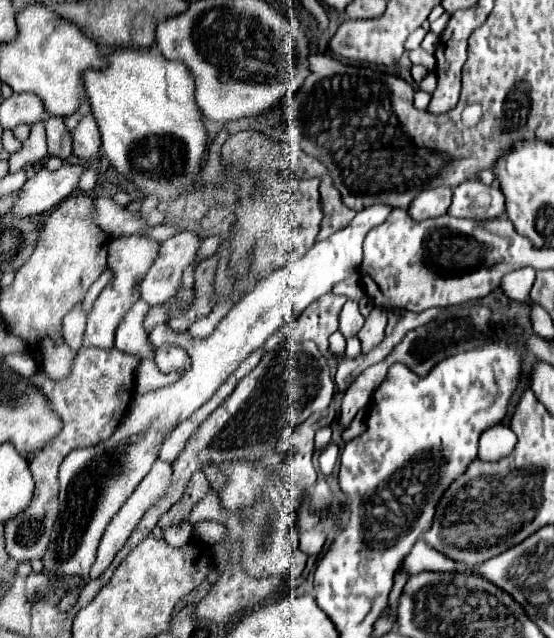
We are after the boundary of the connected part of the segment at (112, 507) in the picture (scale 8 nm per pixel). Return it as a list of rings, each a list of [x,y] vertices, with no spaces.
[[[373,204],[351,220],[351,224],[331,238],[315,244],[303,258],[271,272],[257,286],[241,298],[241,302],[219,322],[215,332],[205,340],[191,340],[187,332],[173,334],[167,324],[155,326],[149,332],[153,344],[177,344],[191,356],[191,370],[181,376],[175,384],[165,388],[135,394],[129,412],[117,426],[115,434],[95,446],[73,450],[59,468],[59,518],[51,532],[51,544],[43,556],[45,570],[53,576],[79,574],[83,584],[89,582],[89,570],[97,556],[99,540],[107,528],[107,522],[119,512],[125,500],[133,494],[137,484],[151,470],[153,462],[159,458],[161,444],[175,430],[175,426],[187,420],[195,410],[199,410],[217,388],[237,370],[237,366],[265,340],[279,330],[283,324],[295,320],[311,302],[331,292],[331,288],[345,280],[351,272],[361,266],[363,240],[369,230],[385,222],[389,216],[389,206]]]

